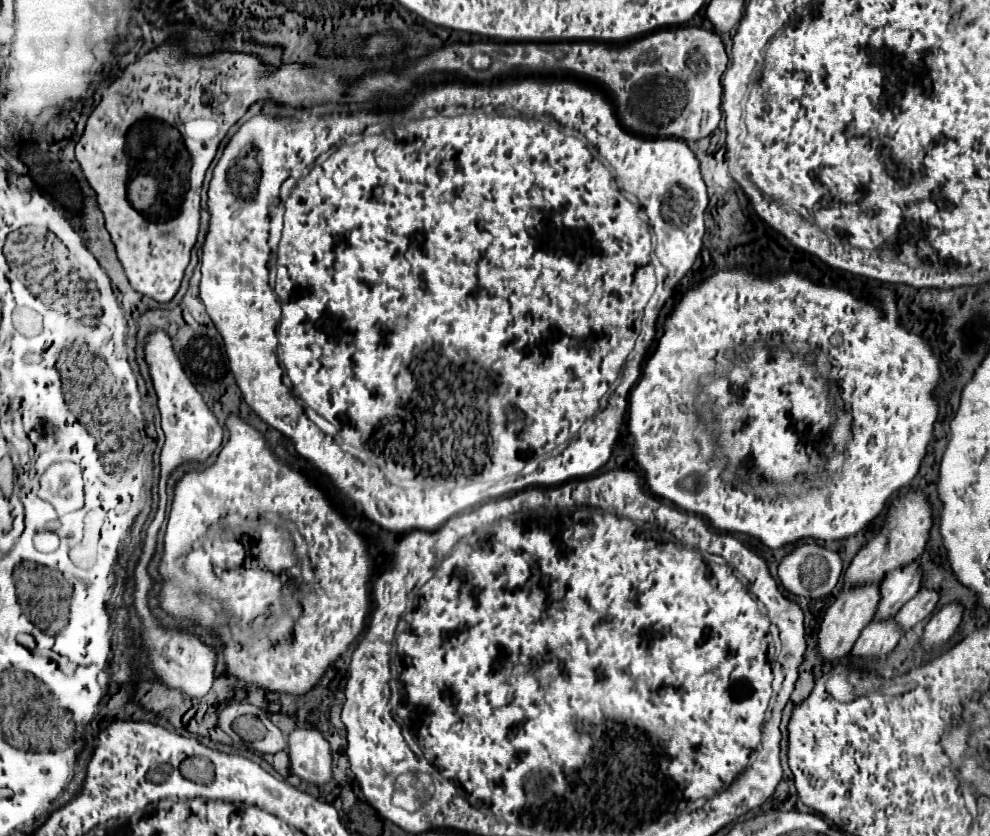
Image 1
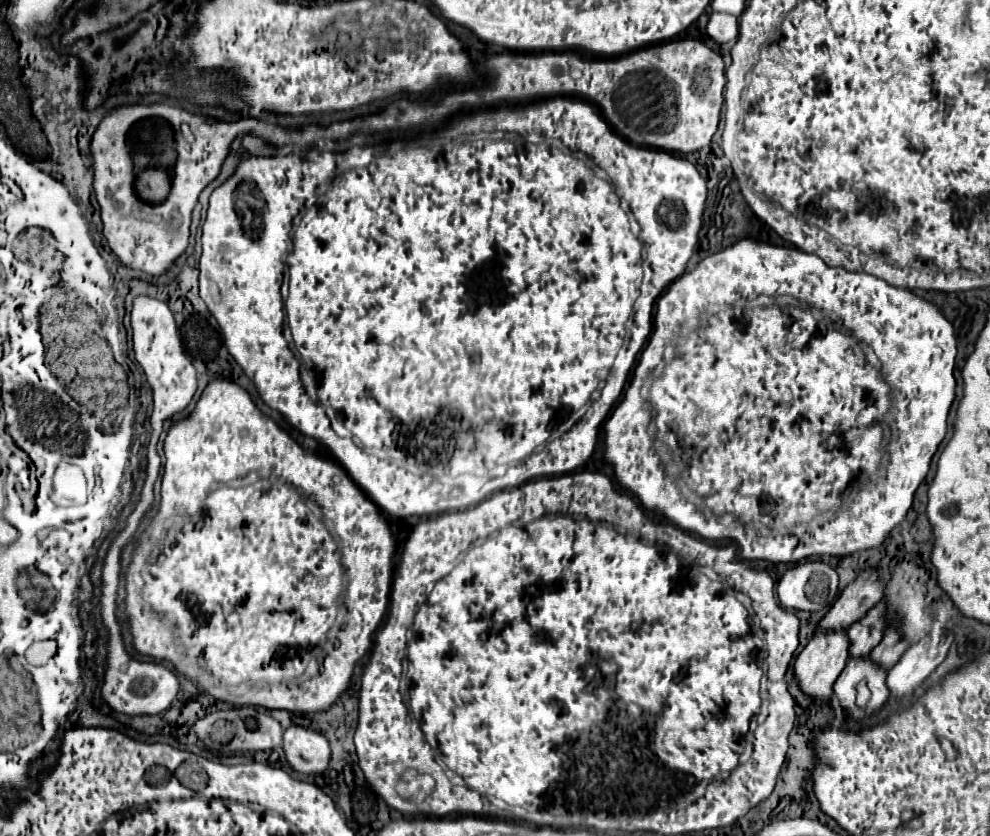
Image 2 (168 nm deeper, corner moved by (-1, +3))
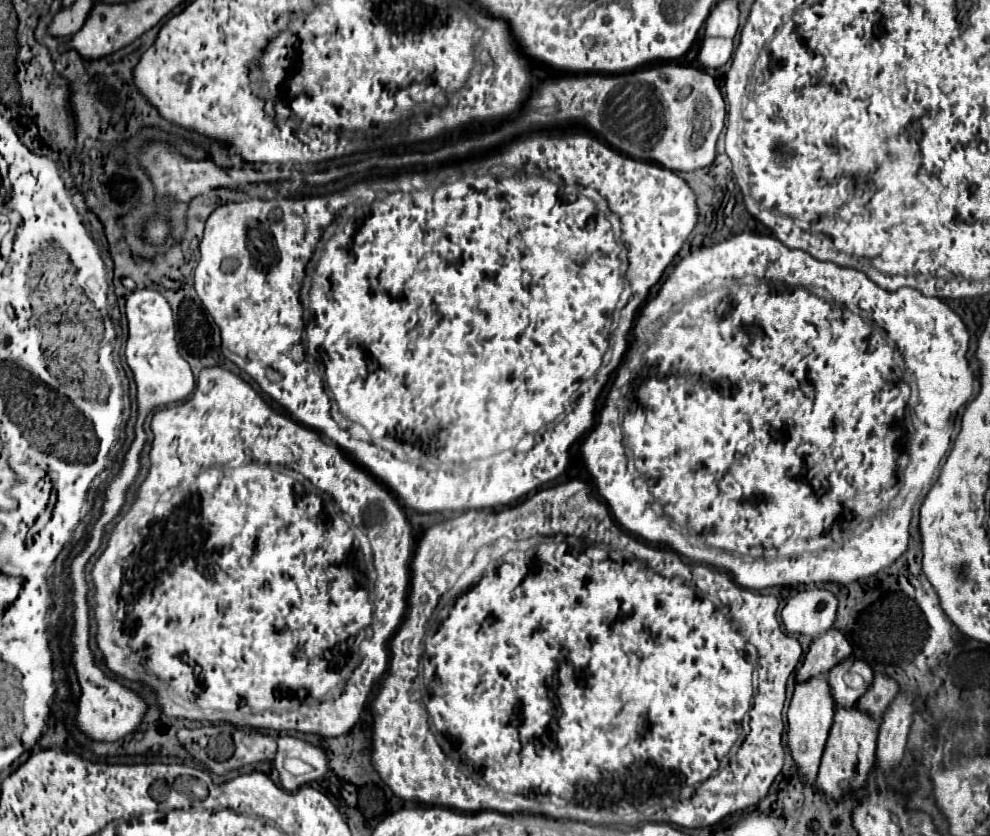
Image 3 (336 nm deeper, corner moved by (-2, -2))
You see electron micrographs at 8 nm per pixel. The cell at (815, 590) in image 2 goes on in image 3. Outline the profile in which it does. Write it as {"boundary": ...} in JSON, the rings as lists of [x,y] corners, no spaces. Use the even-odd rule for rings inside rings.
{"boundary":[[[806,586],[806,590],[798,590],[794,598],[788,600],[782,610],[782,622],[788,632],[816,638],[832,628],[836,606],[838,600],[830,590]]]}

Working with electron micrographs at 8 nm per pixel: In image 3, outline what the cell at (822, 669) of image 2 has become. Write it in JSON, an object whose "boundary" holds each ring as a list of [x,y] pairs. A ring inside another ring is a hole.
{"boundary":[[[814,676],[806,682],[796,682],[794,696],[790,700],[788,708],[788,746],[792,750],[792,758],[798,764],[800,774],[812,784],[816,780],[816,772],[820,766],[822,750],[826,744],[826,734],[830,730],[830,722],[834,716],[834,696],[832,688],[828,686],[828,678],[824,676]]]}

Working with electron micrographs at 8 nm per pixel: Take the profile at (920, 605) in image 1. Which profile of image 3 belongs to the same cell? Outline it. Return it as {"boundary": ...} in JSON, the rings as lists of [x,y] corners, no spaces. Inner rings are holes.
{"boundary":[[[874,674],[870,688],[858,702],[862,702],[862,706],[866,706],[866,710],[870,710],[872,714],[878,714],[878,720],[882,720],[882,714],[894,694],[898,694],[898,688],[900,686],[898,682],[894,682],[894,678],[886,674]]]}

